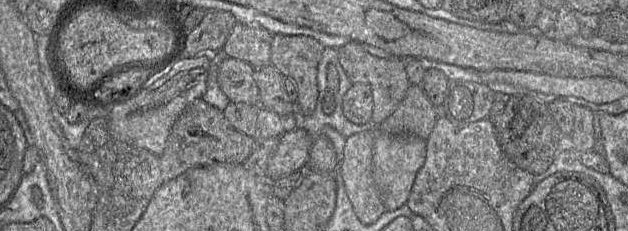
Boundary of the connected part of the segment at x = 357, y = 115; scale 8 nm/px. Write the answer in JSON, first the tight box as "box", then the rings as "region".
{"box":[342,83,373,125],"region":[[[361,83],[351,85],[342,97],[342,112],[351,123],[363,125],[370,122],[373,99],[370,86]]]}

